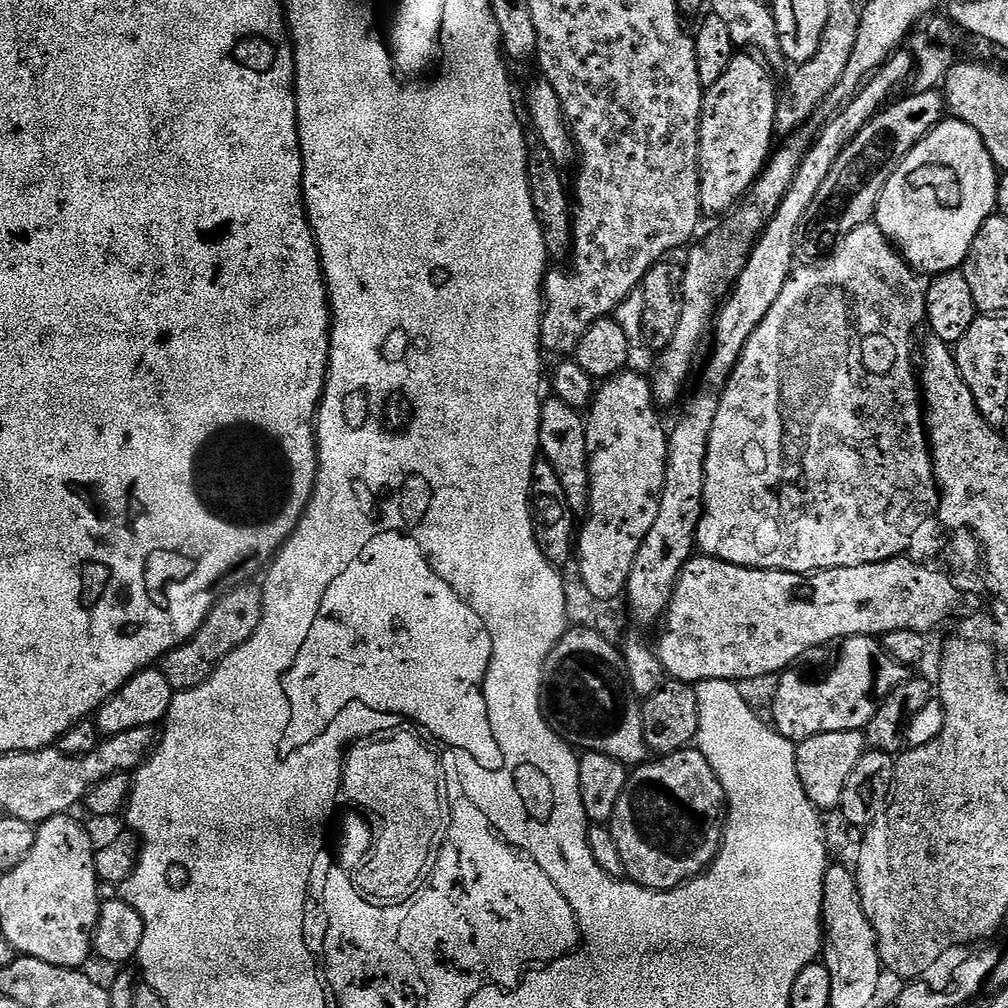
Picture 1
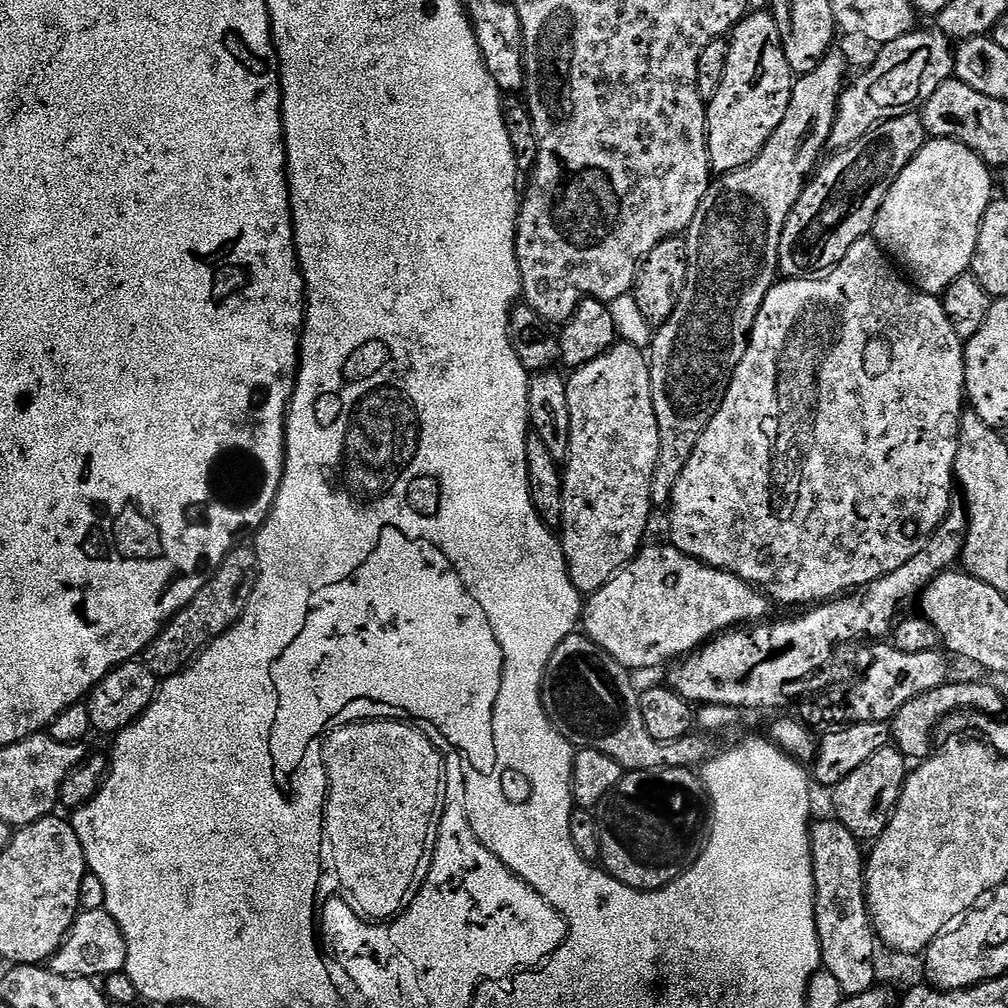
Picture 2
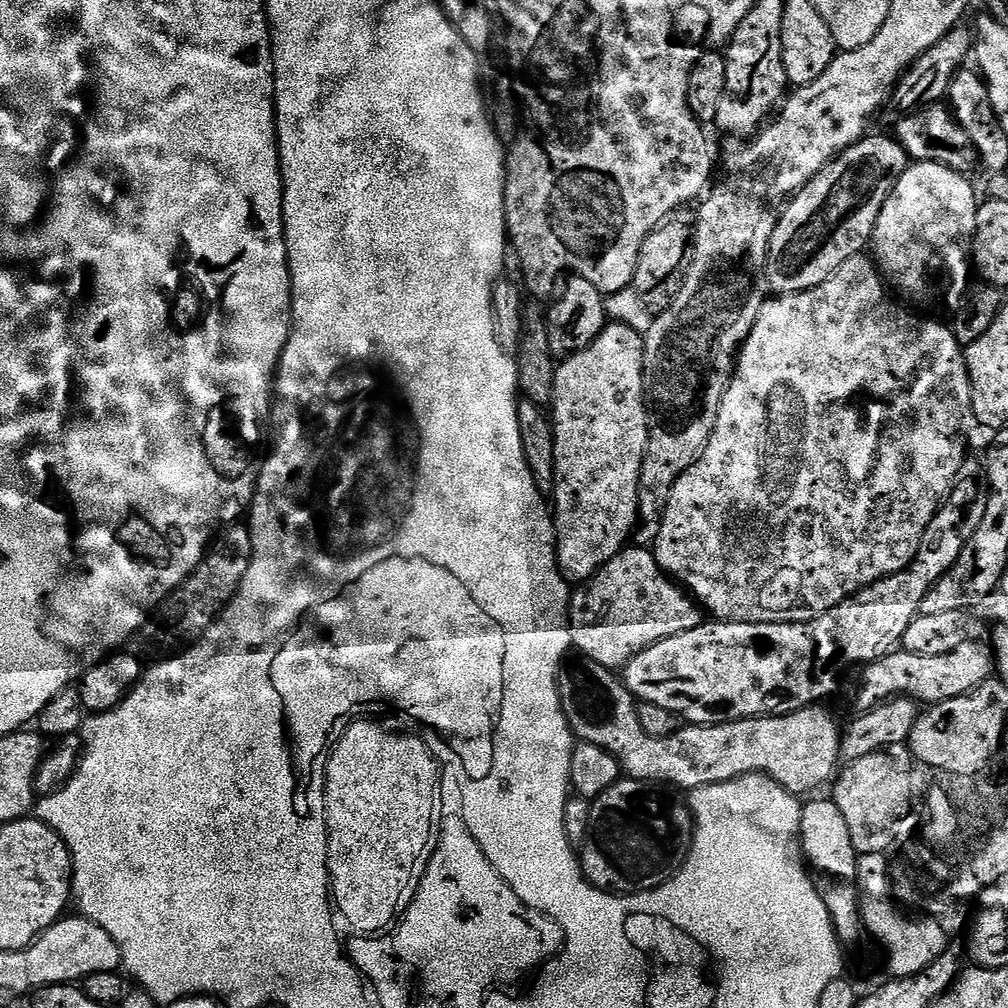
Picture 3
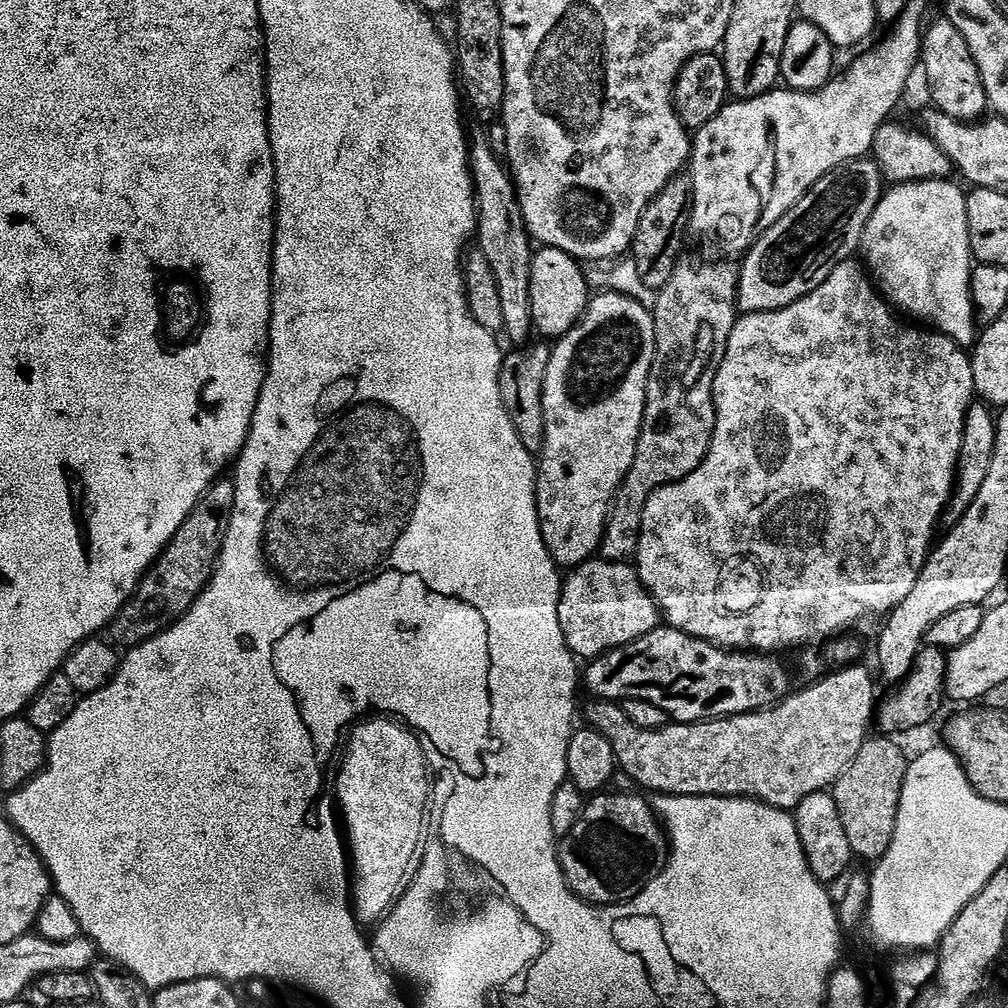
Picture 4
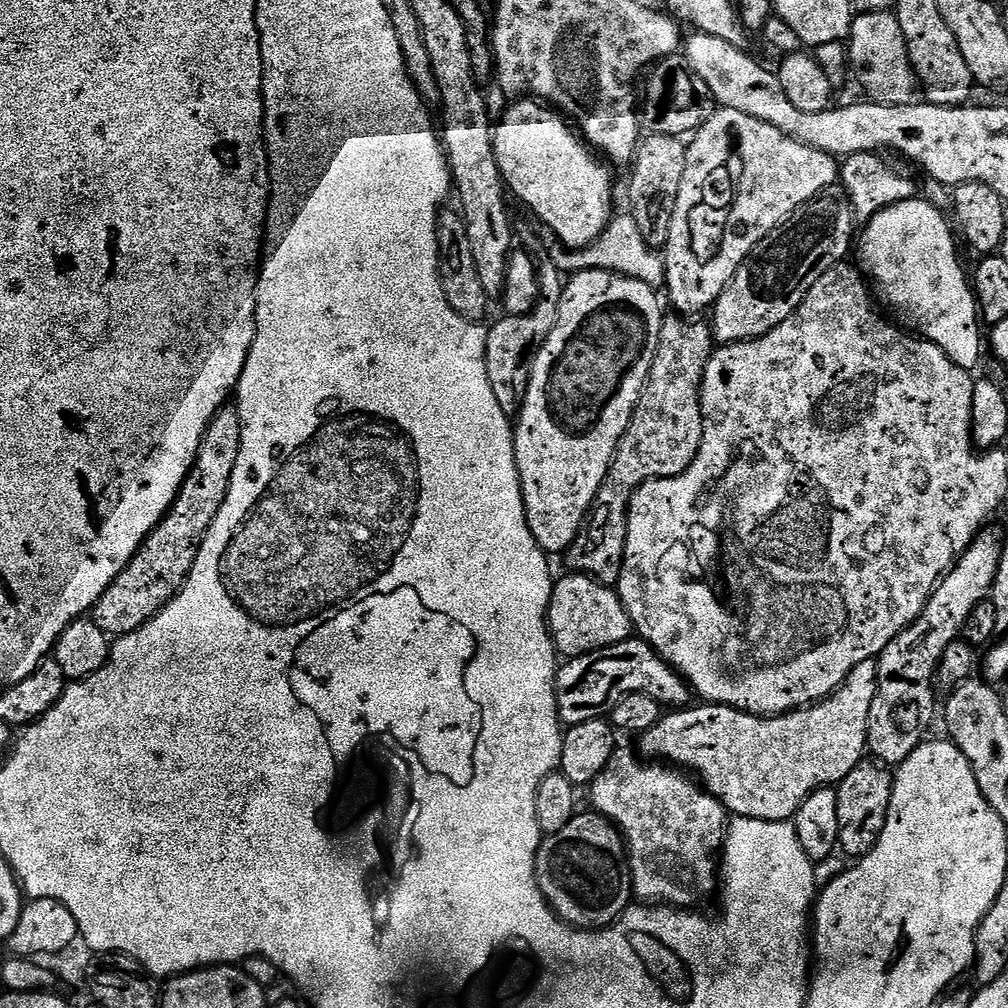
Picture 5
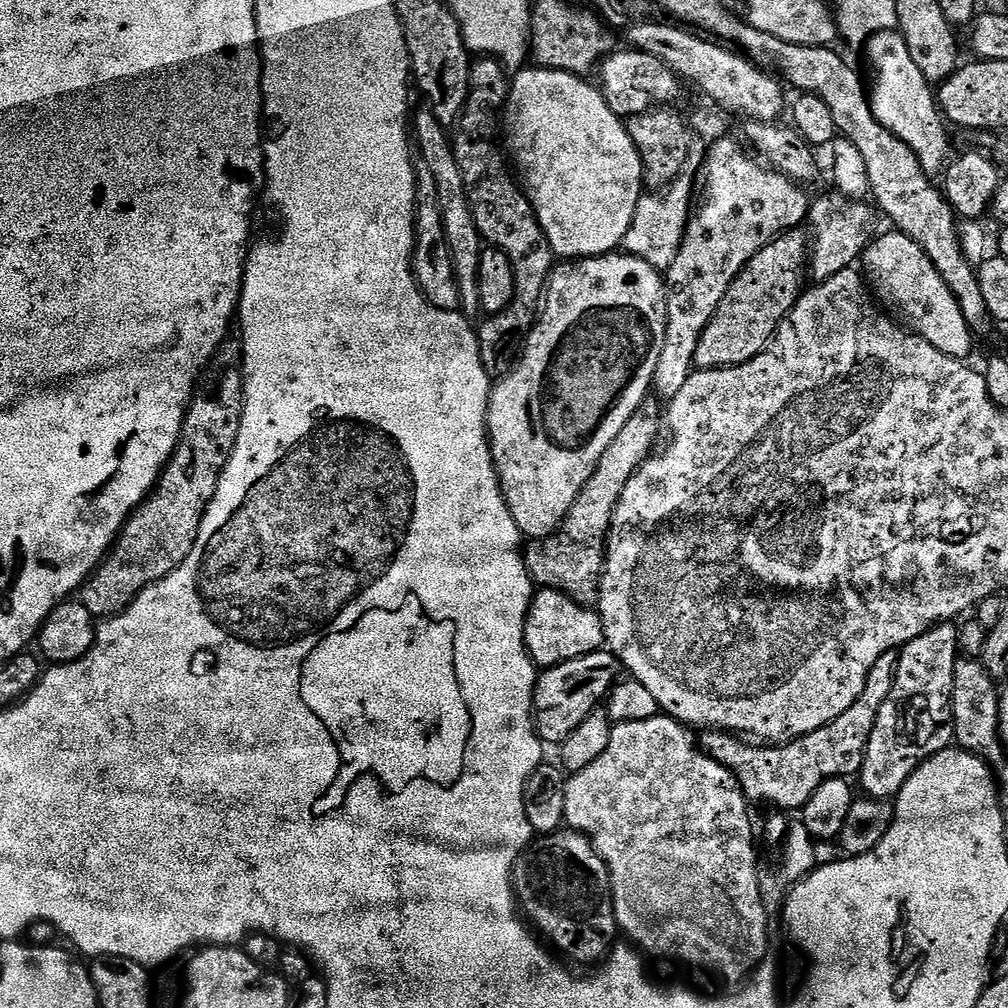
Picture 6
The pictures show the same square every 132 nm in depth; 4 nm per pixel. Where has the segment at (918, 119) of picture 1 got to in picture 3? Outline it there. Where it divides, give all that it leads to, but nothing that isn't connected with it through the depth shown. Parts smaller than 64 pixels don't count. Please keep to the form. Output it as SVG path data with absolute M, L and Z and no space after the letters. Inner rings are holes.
M865 135L857 144L835 156L805 188L787 201L788 209L779 213L764 267L764 283L769 293L810 292L814 286L828 283L847 260L857 259L863 253L860 251L869 247L878 214L910 163L906 150L895 135L872 135Z

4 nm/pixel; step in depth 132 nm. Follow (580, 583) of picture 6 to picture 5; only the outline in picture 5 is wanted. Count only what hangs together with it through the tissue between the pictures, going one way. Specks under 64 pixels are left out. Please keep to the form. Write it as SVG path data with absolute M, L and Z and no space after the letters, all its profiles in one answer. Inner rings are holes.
M676 314L665 315L660 349L650 366L648 383L644 385L632 421L616 447L608 477L592 503L587 519L590 527L581 528L568 547L566 559L572 567L569 569L581 576L592 577L599 584L616 586L620 583L626 554L628 503L634 499L636 491L649 482L682 476L700 452L705 421L700 409L700 384L708 370L708 359L714 354L714 337L707 323L691 324L688 320L691 319Z

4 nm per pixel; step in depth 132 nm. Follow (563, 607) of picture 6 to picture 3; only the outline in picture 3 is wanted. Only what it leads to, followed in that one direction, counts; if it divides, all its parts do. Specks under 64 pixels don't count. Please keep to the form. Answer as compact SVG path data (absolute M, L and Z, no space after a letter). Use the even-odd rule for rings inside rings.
M644 546L625 547L613 560L606 562L606 566L602 566L590 582L579 585L571 593L568 605L568 629L572 631L572 648L580 651L577 653L581 657L613 670L623 669L642 650L674 634L694 630L701 622L700 605L681 585L660 569L655 555Z

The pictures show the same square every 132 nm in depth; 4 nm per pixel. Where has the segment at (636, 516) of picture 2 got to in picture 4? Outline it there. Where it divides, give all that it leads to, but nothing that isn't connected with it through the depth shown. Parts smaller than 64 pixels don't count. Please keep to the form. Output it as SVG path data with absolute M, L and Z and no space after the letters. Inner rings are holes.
M602 292L593 295L588 302L588 308L584 316L570 330L570 334L560 337L552 348L552 357L546 370L546 382L544 383L544 417L546 418L546 434L544 435L544 448L538 453L538 471L536 473L536 509L540 519L542 538L548 546L548 553L552 555L552 561L564 570L578 568L580 565L593 559L600 551L600 543L608 529L608 517L616 499L616 491L624 485L624 479L628 476L630 466L634 462L634 454L638 450L638 438L644 421L646 410L646 390L650 370L654 362L654 350L656 349L656 318L655 315L634 298L626 298L617 292Z

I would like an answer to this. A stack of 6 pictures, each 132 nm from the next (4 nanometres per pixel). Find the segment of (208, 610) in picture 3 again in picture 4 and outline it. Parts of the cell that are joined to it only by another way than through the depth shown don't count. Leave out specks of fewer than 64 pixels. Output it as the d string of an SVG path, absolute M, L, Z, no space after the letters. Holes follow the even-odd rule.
M207 504L203 505L202 512L208 516L194 514L182 522L178 534L174 534L162 555L149 568L148 575L141 580L131 600L112 620L110 640L113 645L127 650L153 640L159 632L172 627L184 613L190 611L192 603L203 594L204 587L211 582L212 573L216 571L216 562L220 559L228 533L226 508L220 504Z

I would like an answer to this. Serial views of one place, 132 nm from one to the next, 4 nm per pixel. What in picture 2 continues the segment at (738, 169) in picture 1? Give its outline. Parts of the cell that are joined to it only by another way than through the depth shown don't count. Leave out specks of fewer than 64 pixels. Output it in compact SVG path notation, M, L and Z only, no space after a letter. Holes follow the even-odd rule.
M753 11L744 17L730 33L730 58L726 58L726 74L718 86L718 94L707 101L708 109L708 160L716 174L733 172L758 158L762 146L770 142L770 134L778 130L782 118L786 115L786 106L790 106L790 94L794 83L792 67L786 62L784 43L778 30L778 22L771 11Z

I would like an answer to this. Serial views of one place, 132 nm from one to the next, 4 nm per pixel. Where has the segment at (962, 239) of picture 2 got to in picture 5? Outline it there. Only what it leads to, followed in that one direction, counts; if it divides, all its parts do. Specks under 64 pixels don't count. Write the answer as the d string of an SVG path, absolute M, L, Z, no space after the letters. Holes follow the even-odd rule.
M926 198L884 208L863 225L864 233L863 228L859 233L858 264L874 289L875 299L892 308L897 316L895 319L905 329L928 340L933 348L942 350L950 362L965 370L976 370L980 364L982 317L976 293L969 277L964 277L964 268L956 253L957 237L953 225L950 220L948 225L944 215Z

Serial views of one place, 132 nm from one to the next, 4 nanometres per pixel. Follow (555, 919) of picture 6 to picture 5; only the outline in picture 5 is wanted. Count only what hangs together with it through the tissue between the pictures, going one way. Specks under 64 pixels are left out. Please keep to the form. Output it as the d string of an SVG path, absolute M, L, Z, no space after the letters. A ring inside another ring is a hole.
M587 810L588 812L581 811L577 816L569 822L568 825L562 830L558 830L558 834L553 836L544 836L540 841L540 849L536 855L536 881L542 890L542 894L546 898L546 902L552 908L553 912L564 921L565 924L573 928L587 928L589 930L599 930L608 927L614 923L625 910L633 903L634 897L632 895L632 871L628 869L628 862L626 859L626 845L624 838L620 834L619 828L616 827L612 821L607 820L605 816L601 816L595 810Z

